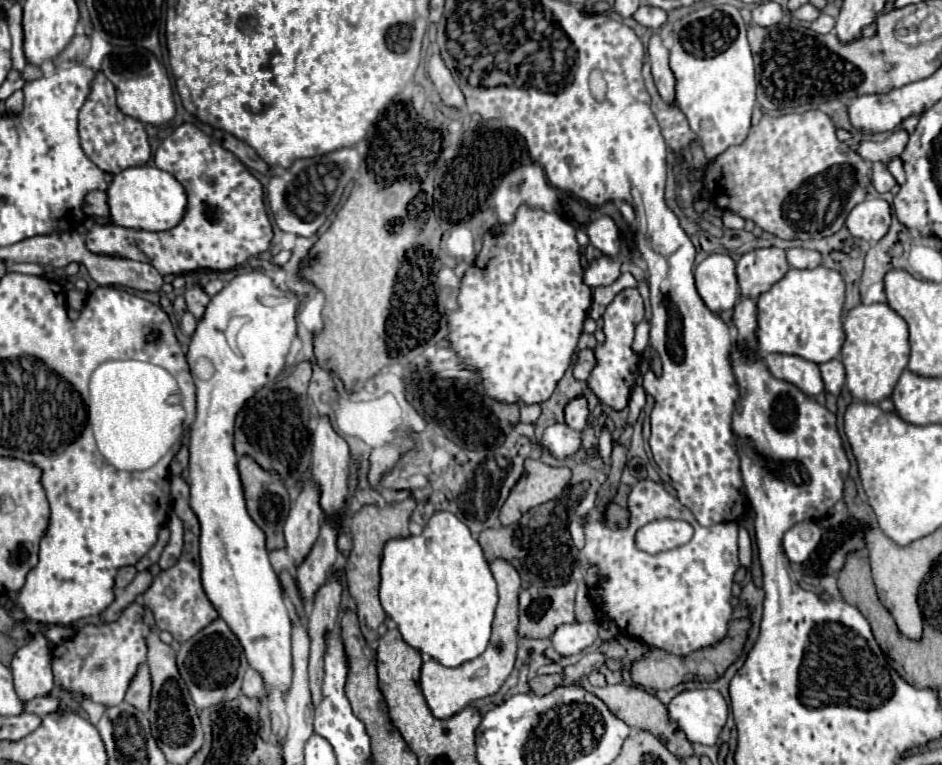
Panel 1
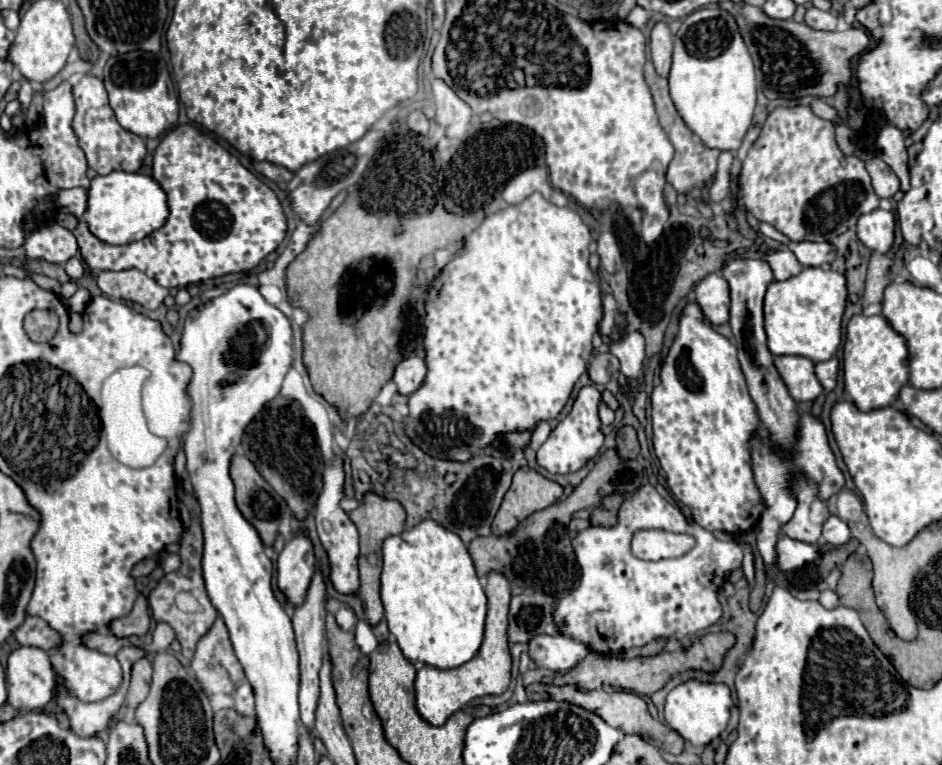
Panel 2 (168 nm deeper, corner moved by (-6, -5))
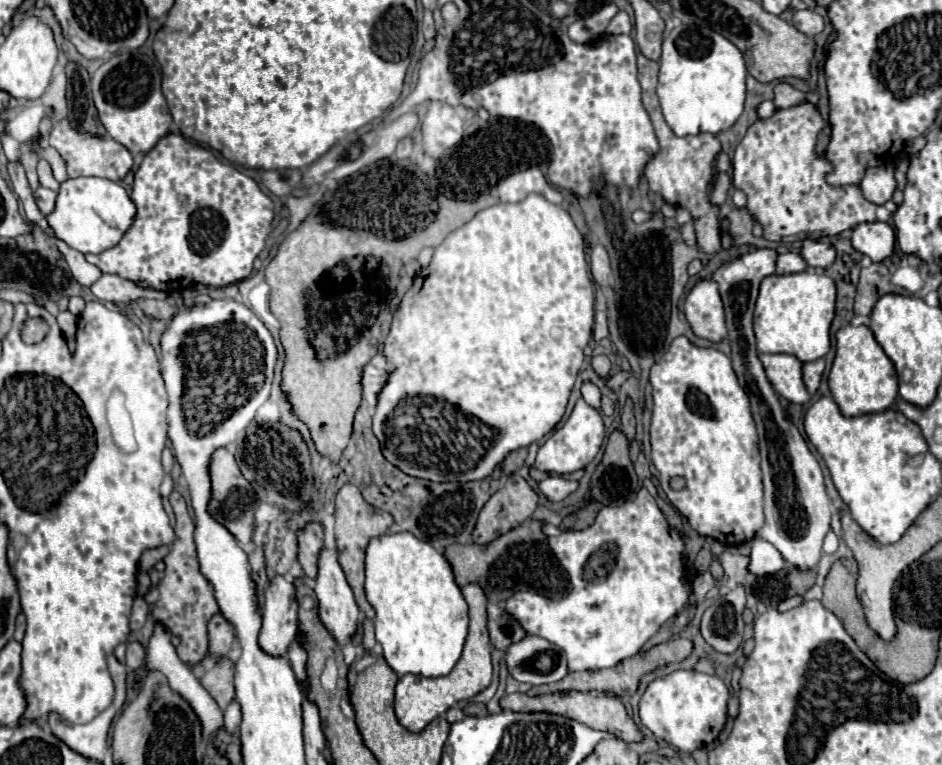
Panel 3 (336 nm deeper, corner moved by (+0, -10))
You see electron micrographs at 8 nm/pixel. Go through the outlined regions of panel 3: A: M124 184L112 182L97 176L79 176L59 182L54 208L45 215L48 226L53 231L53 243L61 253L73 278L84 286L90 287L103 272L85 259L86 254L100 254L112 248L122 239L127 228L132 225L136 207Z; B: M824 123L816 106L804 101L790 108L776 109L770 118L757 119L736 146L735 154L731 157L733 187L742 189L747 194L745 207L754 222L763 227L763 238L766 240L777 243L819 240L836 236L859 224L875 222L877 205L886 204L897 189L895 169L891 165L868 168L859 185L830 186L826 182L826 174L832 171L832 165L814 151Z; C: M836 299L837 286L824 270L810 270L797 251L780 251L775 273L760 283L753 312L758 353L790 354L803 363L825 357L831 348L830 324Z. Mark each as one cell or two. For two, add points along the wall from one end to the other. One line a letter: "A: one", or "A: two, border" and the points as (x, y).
A: two, border (53, 238), (61, 239), (75, 250), (85, 254)
B: two, border (859, 185), (861, 193), (867, 199), (877, 204)
C: two, border (809, 270), (787, 274), (774, 273)

